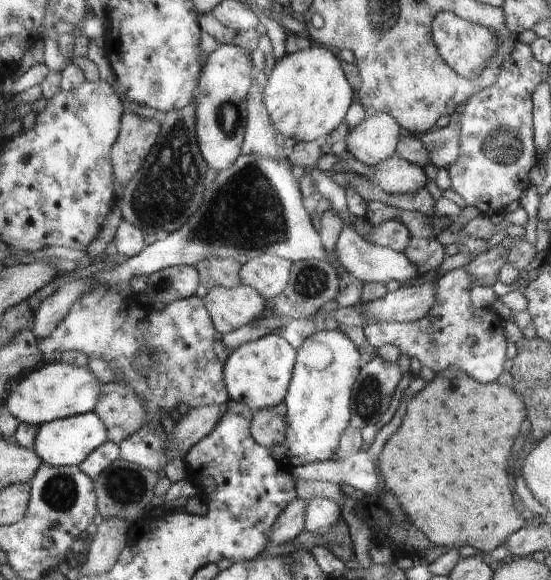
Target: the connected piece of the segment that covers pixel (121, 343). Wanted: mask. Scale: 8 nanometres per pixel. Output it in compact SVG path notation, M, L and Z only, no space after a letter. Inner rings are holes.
M98 281L96 287L84 293L74 305L56 333L48 339L39 339L38 345L51 361L54 361L56 351L70 349L86 353L90 358L102 357L116 371L120 382L130 383L136 389L148 409L148 425L121 443L122 458L152 471L160 471L175 460L168 453L171 435L165 432L160 413L171 417L171 412L178 410L180 404L199 408L225 405L231 400L226 385L226 367L216 355L215 339L218 337L205 298L192 296L180 299L157 311L151 305L141 304L135 295L128 297L118 291L110 291L108 287L100 287ZM142 347L156 349L154 357L158 357L159 364L150 375L142 375L136 367L136 359L140 355L138 349Z

